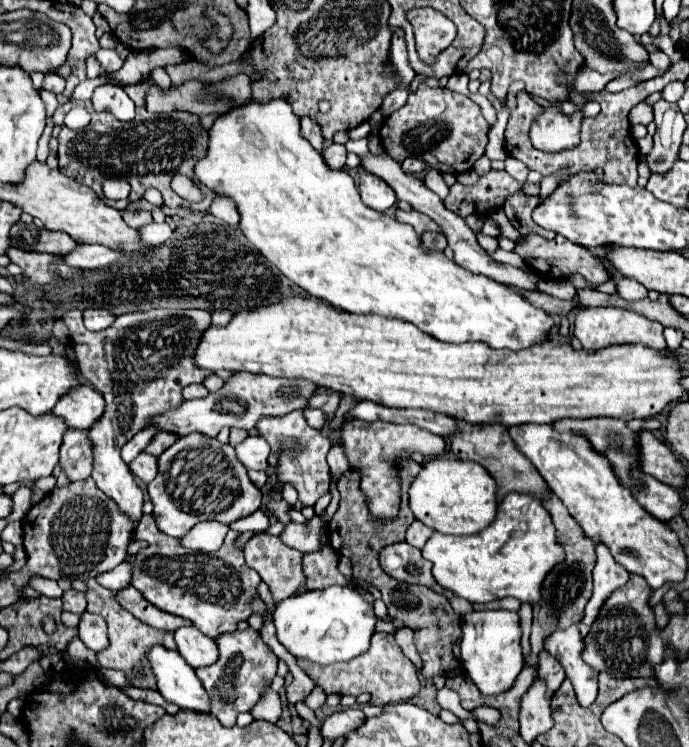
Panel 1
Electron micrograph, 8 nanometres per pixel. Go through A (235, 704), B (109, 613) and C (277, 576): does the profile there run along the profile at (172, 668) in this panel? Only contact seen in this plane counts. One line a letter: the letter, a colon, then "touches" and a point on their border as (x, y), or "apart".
A: touches (205, 690)
B: touches (149, 661)
C: apart

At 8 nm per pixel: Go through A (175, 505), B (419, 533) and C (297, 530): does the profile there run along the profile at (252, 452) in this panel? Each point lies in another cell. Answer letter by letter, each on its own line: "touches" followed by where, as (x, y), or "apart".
A: touches (239, 459)
B: apart
C: apart

